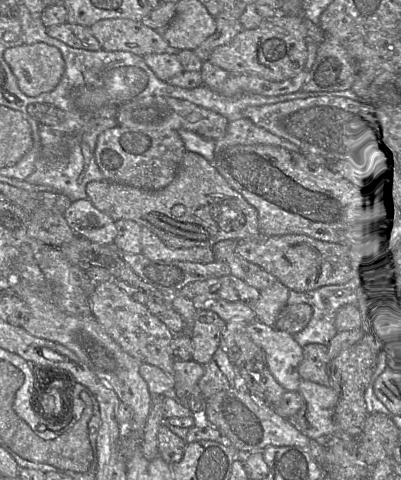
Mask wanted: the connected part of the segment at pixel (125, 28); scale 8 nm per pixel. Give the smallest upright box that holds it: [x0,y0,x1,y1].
[89,18,170,57]

